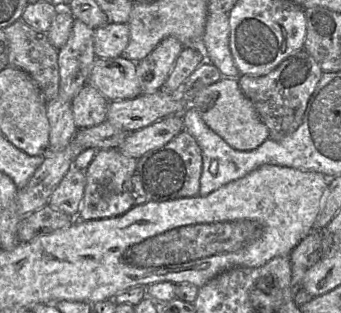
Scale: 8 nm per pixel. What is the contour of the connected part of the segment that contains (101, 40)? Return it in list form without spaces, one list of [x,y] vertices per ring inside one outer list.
[[[109,22],[94,29],[94,53],[97,58],[111,59],[123,55],[129,43],[128,24]]]

